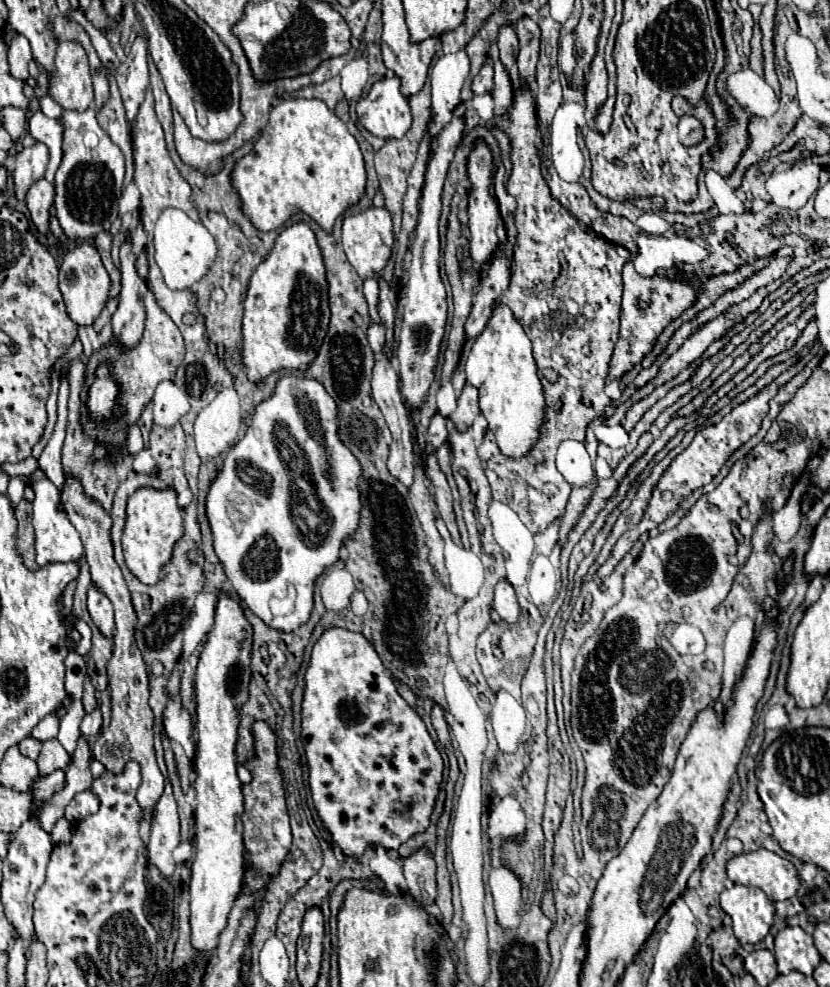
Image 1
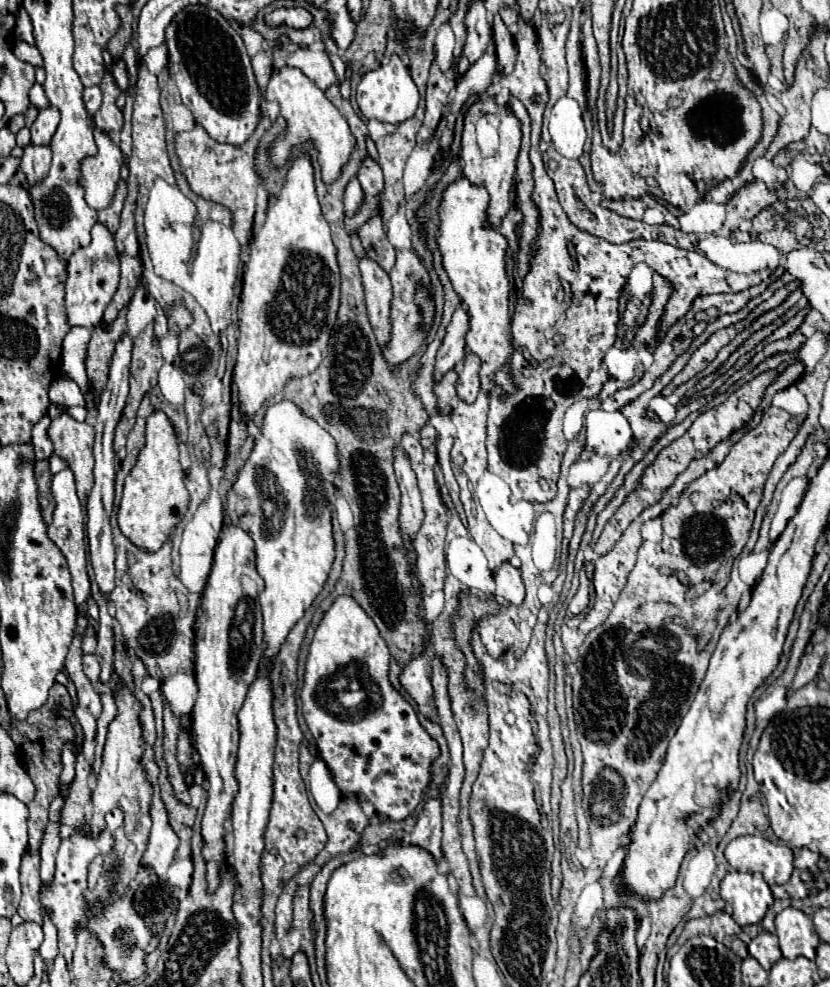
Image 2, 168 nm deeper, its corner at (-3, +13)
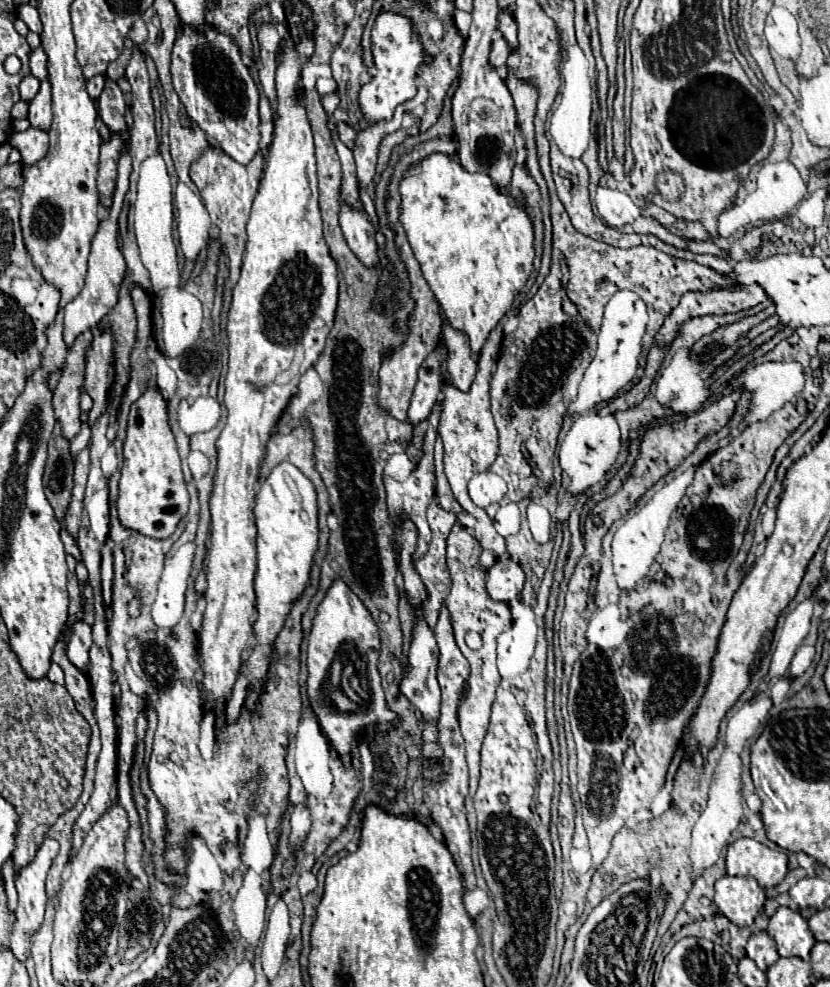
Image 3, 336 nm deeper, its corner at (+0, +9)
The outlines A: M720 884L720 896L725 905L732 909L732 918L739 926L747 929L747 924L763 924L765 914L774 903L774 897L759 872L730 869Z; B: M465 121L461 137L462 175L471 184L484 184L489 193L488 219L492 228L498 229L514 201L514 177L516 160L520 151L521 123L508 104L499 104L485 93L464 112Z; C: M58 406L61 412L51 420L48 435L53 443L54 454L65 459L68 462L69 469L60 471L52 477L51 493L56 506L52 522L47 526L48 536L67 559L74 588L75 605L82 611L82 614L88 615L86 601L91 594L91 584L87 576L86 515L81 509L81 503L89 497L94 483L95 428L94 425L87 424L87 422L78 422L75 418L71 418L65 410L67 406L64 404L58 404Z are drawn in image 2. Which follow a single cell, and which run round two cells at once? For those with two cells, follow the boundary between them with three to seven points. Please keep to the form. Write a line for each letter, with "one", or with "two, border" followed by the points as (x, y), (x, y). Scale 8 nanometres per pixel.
A: one
B: one
C: two, border (69, 468), (74, 478), (76, 495), (81, 501)

